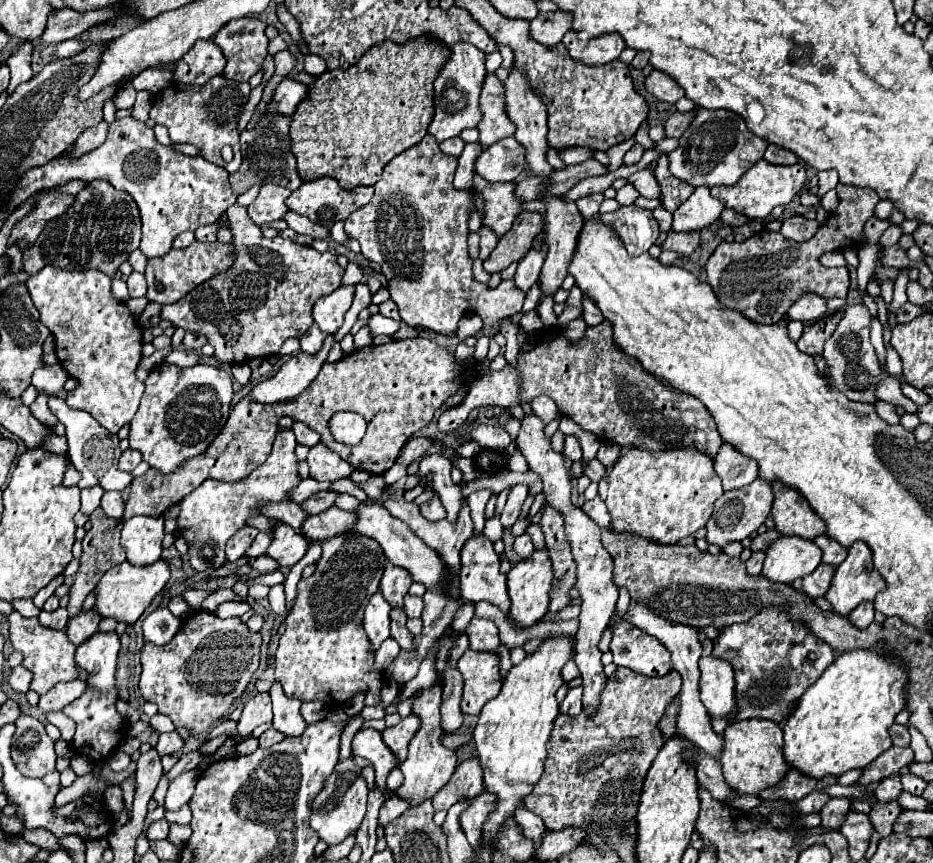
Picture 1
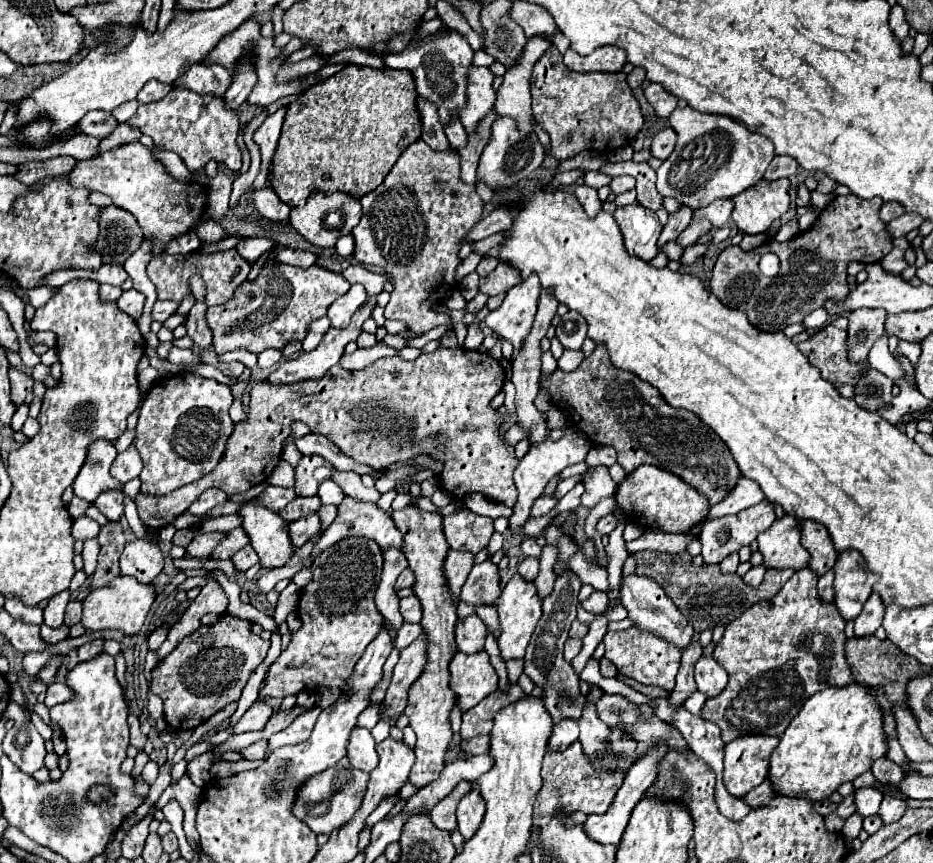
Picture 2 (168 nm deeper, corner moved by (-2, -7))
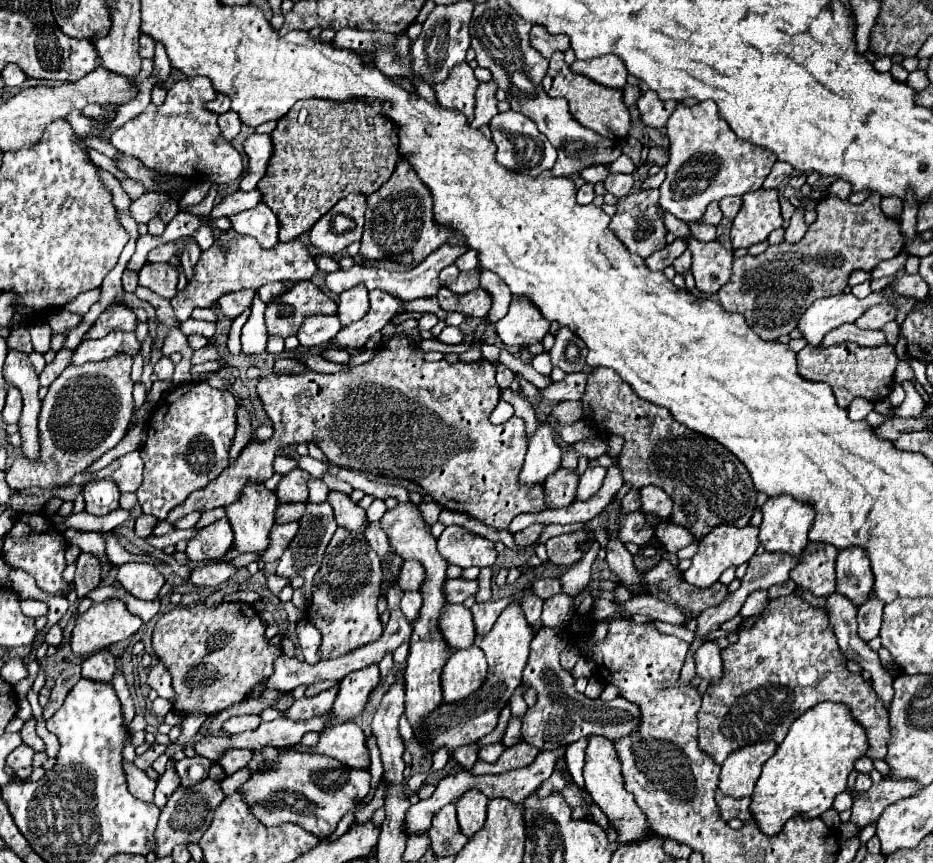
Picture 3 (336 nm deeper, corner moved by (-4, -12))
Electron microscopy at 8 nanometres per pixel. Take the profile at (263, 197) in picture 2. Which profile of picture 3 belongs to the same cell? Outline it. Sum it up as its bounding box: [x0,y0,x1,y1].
[210,190,261,218]

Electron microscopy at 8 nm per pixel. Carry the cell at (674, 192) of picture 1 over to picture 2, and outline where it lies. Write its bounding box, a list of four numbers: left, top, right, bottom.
[659,207,693,247]

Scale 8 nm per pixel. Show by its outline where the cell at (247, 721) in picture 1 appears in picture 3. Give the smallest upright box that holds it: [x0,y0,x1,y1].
[223,716,261,736]

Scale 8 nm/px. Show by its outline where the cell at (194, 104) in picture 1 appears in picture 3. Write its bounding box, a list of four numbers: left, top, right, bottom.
[109,77,243,184]

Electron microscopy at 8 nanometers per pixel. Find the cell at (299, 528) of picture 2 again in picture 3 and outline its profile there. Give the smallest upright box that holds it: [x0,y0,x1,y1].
[259,522,299,562]

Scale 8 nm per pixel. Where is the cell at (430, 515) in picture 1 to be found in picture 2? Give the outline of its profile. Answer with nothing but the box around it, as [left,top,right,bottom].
[391,505,457,787]

